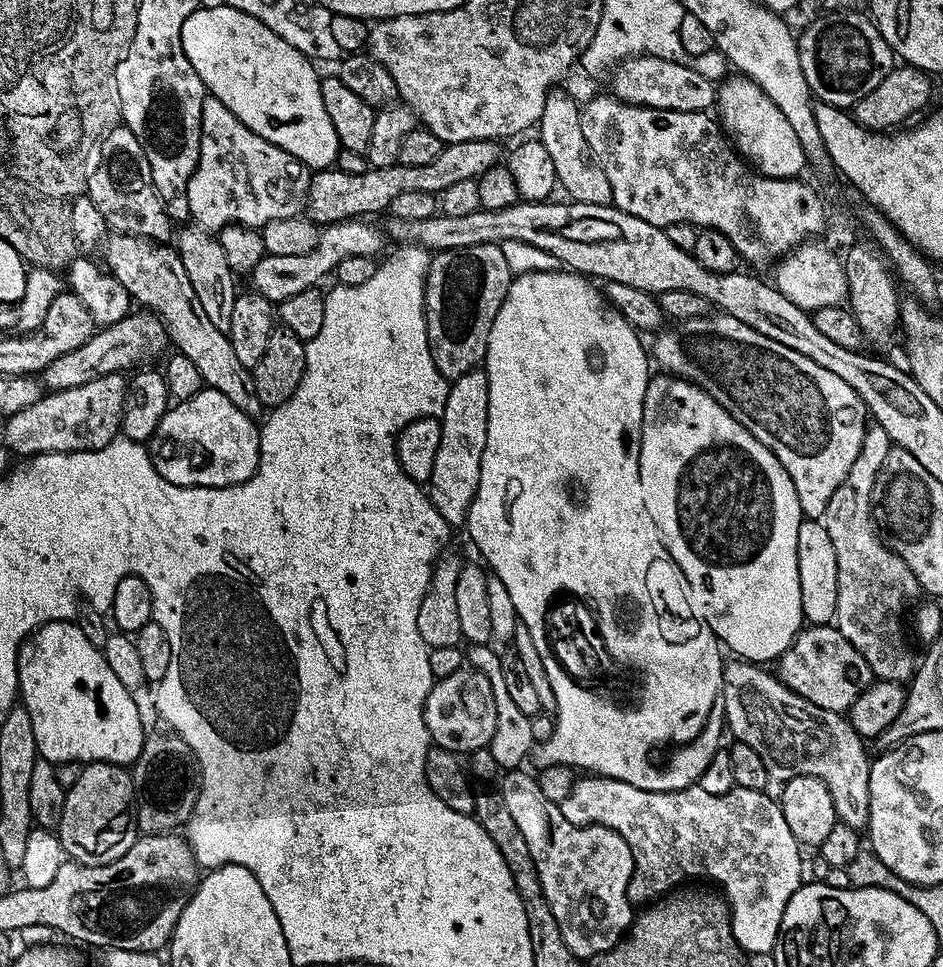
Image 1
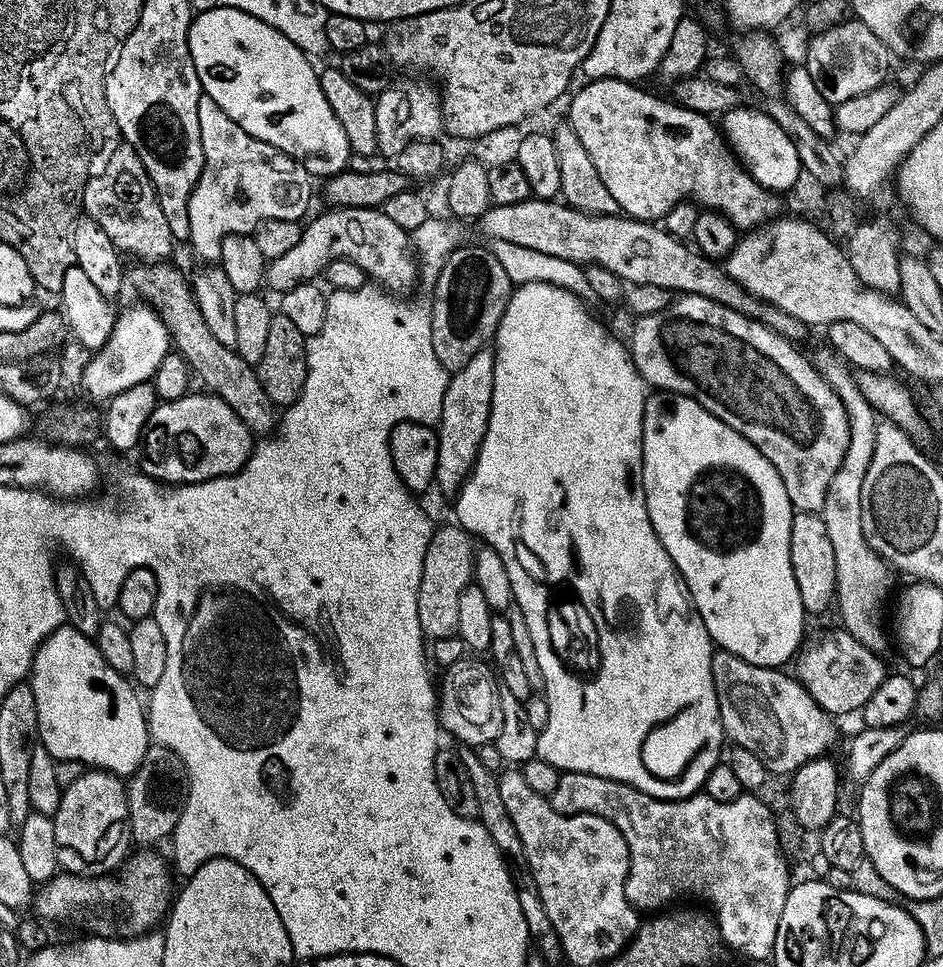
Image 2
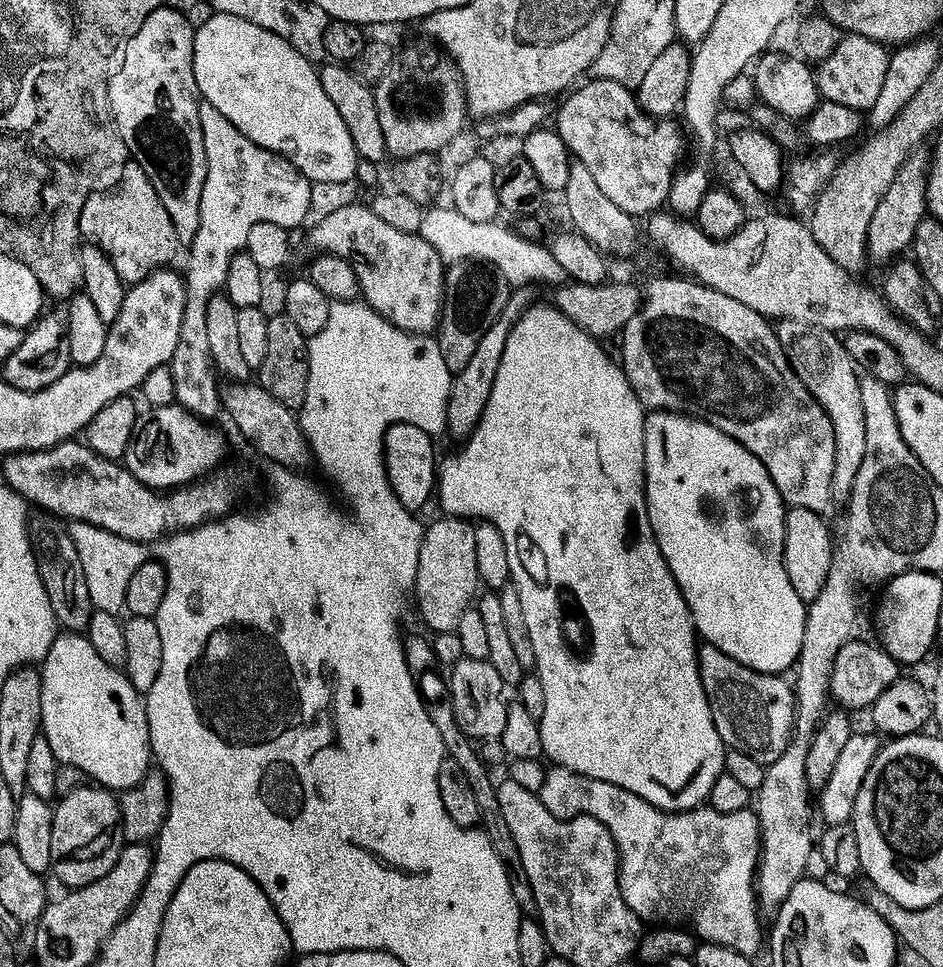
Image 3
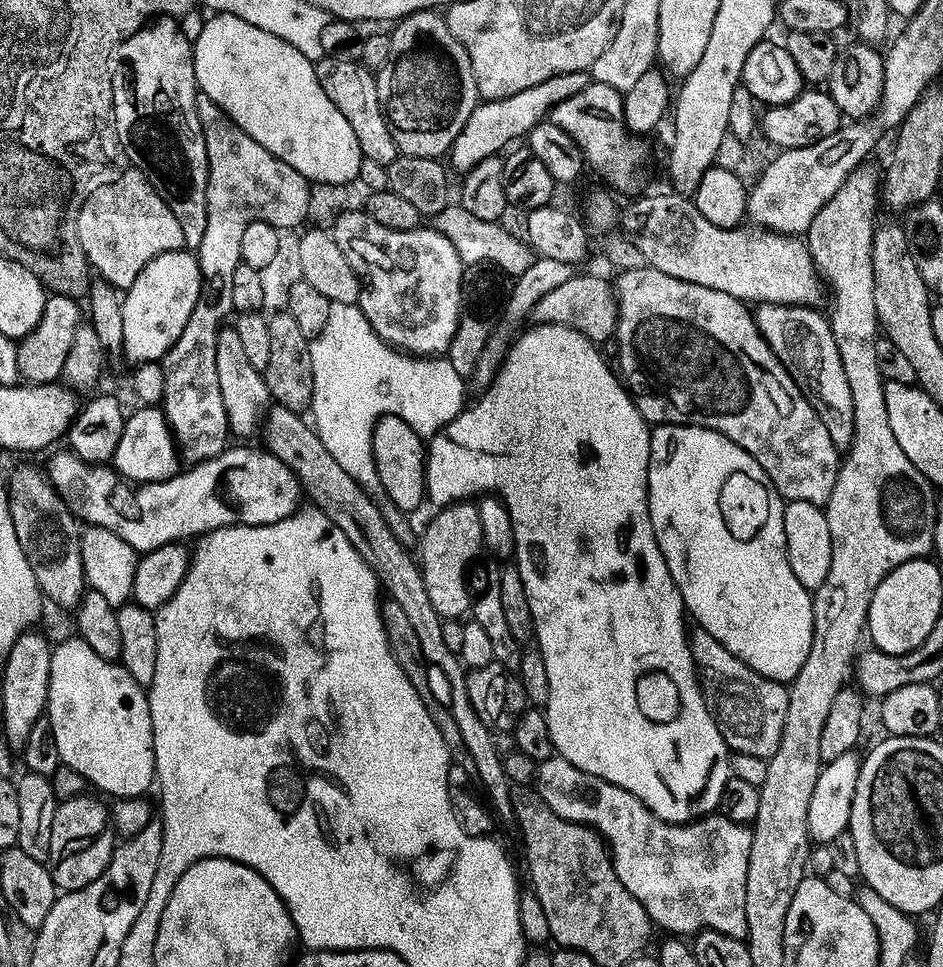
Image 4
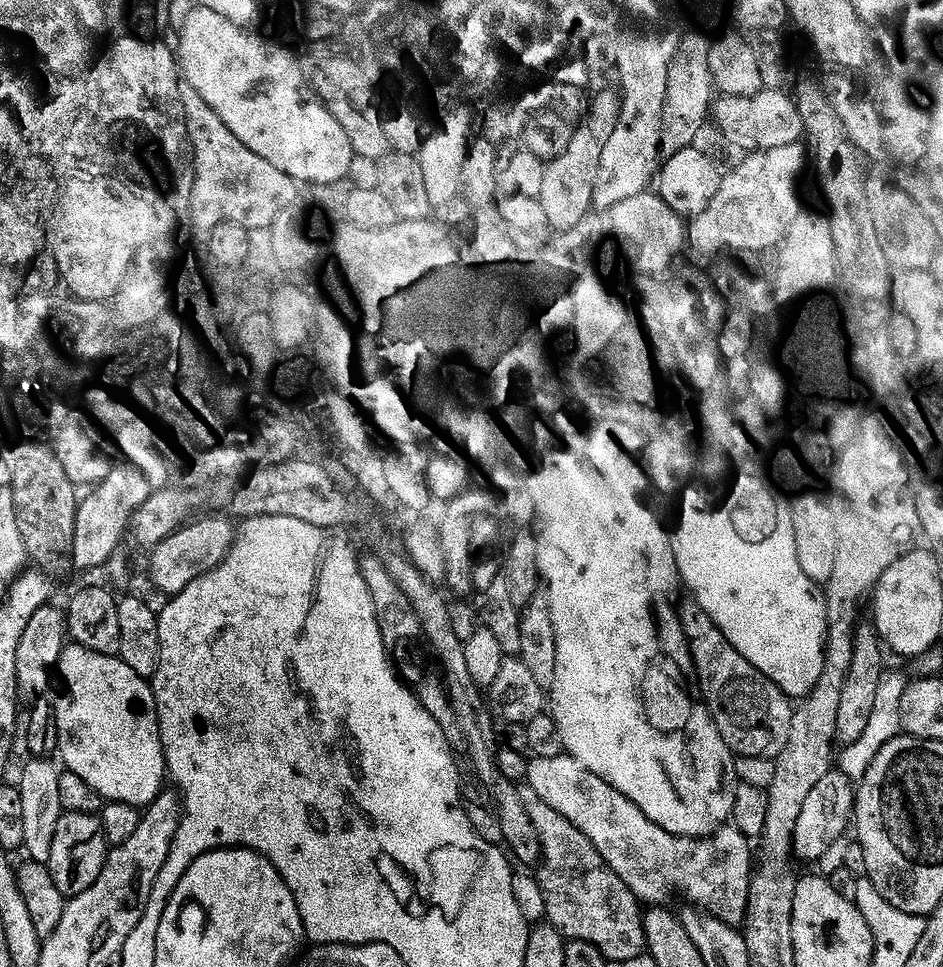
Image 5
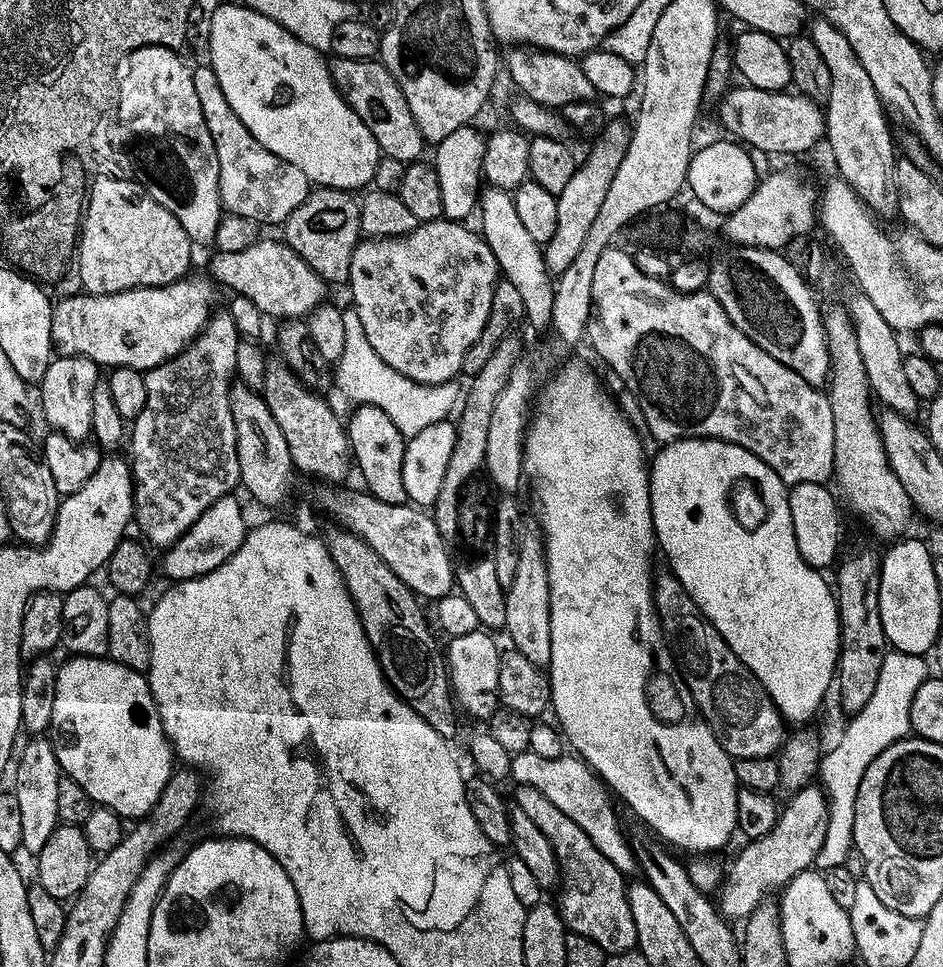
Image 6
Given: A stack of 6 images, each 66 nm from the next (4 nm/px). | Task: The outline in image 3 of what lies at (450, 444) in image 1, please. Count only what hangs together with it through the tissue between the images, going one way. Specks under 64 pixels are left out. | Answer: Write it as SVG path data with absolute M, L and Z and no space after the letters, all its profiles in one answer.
M527 286L513 287L509 291L506 306L502 306L502 314L498 314L498 318L488 327L486 334L478 338L478 347L474 349L470 362L466 362L465 368L453 375L446 421L450 435L467 438L478 426L486 410L486 402L490 402L490 390L494 390L494 378L498 378L498 362L502 362L502 350L506 350L506 338L521 314L533 303L531 290L533 289Z

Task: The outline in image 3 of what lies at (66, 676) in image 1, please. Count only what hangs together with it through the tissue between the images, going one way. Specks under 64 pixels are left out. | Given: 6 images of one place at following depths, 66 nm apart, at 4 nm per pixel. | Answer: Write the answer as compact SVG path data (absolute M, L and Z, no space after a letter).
M69 631L57 635L38 671L42 682L40 726L46 742L50 742L50 750L54 750L54 758L61 764L78 766L89 781L109 790L135 788L150 770L150 745L146 704L128 677L98 658L98 650L90 646L87 635Z

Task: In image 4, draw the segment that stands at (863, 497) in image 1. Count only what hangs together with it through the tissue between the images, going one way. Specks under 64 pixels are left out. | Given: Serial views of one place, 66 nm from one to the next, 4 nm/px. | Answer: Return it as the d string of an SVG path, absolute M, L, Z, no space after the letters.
M759 303L753 316L760 335L790 374L801 394L822 419L837 451L847 451L853 438L853 394L842 365L841 351L833 336L831 321L812 306Z

